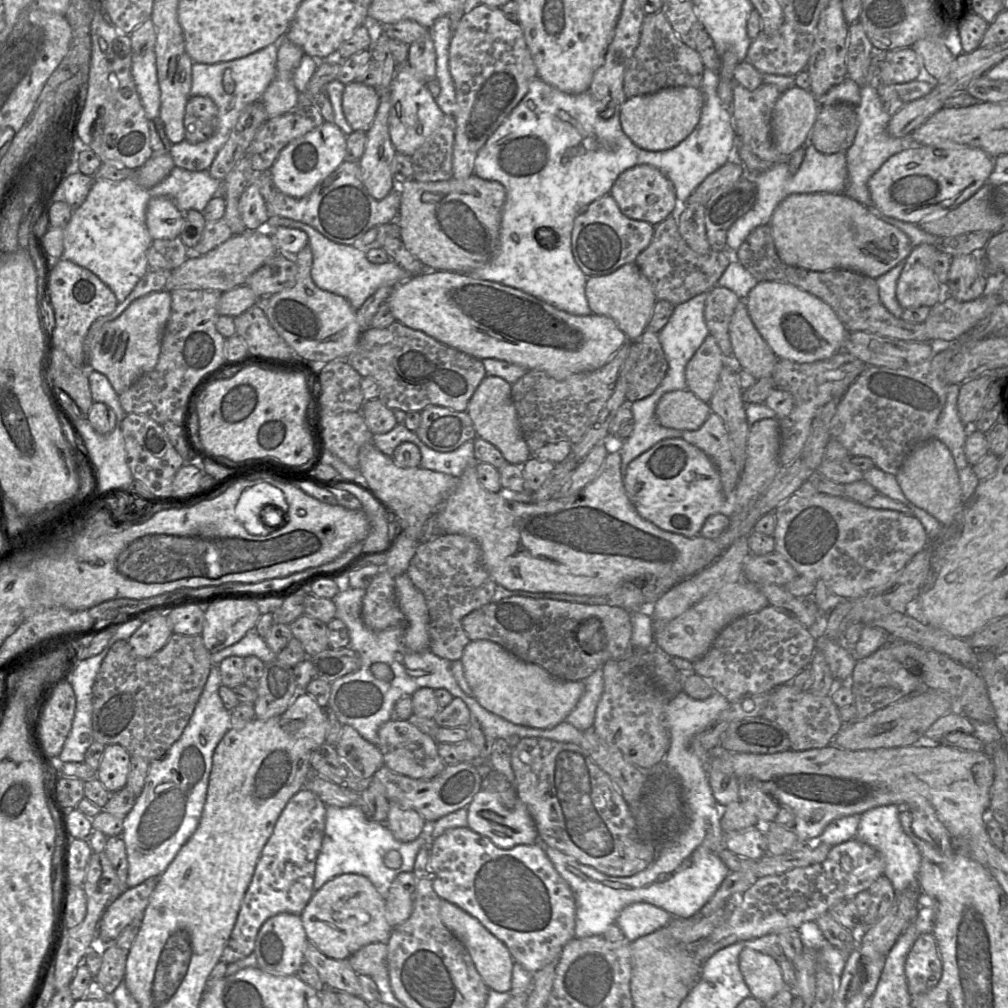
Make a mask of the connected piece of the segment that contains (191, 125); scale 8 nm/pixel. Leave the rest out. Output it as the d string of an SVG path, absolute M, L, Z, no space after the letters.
M191 96L184 115L185 140L192 143L206 141L214 135L219 122L218 108L206 96Z

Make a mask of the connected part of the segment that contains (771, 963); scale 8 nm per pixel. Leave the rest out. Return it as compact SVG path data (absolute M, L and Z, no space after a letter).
M744 948L739 955L739 968L751 996L762 1004L787 987L779 962L767 954Z

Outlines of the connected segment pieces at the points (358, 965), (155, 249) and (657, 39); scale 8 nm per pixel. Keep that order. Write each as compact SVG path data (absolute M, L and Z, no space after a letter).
M371 943L362 947L349 959L349 963L358 975L374 977L388 975L388 946L385 943Z
M180 237L174 239L152 240L147 250L150 269L167 269L173 271L189 257L189 250Z
M663 10L647 14L639 44L627 66L624 92L627 98L655 93L668 87L700 88L705 66L697 50L685 44Z

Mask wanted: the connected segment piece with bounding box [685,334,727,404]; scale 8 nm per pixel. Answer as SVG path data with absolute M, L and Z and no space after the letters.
M709 334L686 366L687 390L709 404L725 364L726 358L716 339Z

